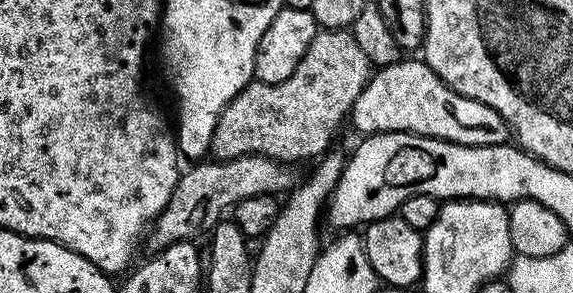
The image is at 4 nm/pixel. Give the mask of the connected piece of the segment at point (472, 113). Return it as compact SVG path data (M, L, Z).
M399 60L391 66L375 69L366 87L356 96L356 104L348 118L359 130L359 135L423 134L425 138L439 138L465 146L500 146L512 138L510 125L488 104L460 96L425 61Z

